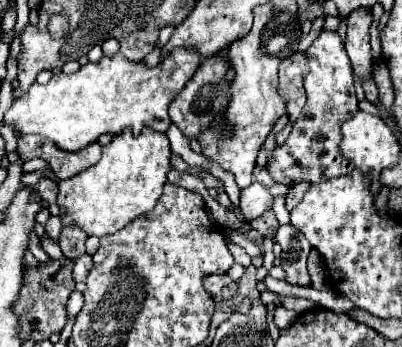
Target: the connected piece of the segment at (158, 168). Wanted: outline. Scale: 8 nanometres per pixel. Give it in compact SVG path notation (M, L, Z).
M144 128L138 136L134 136L130 130L116 134L112 138L112 142L102 148L102 158L94 166L76 174L74 178L58 180L58 188L60 188L58 204L62 206L62 214L60 214L62 222L64 224L78 224L88 236L102 238L108 234L116 234L130 220L150 212L156 206L158 198L162 196L162 186L166 184L166 174L172 168L170 156L172 156L172 150L170 150L168 138L152 128Z

